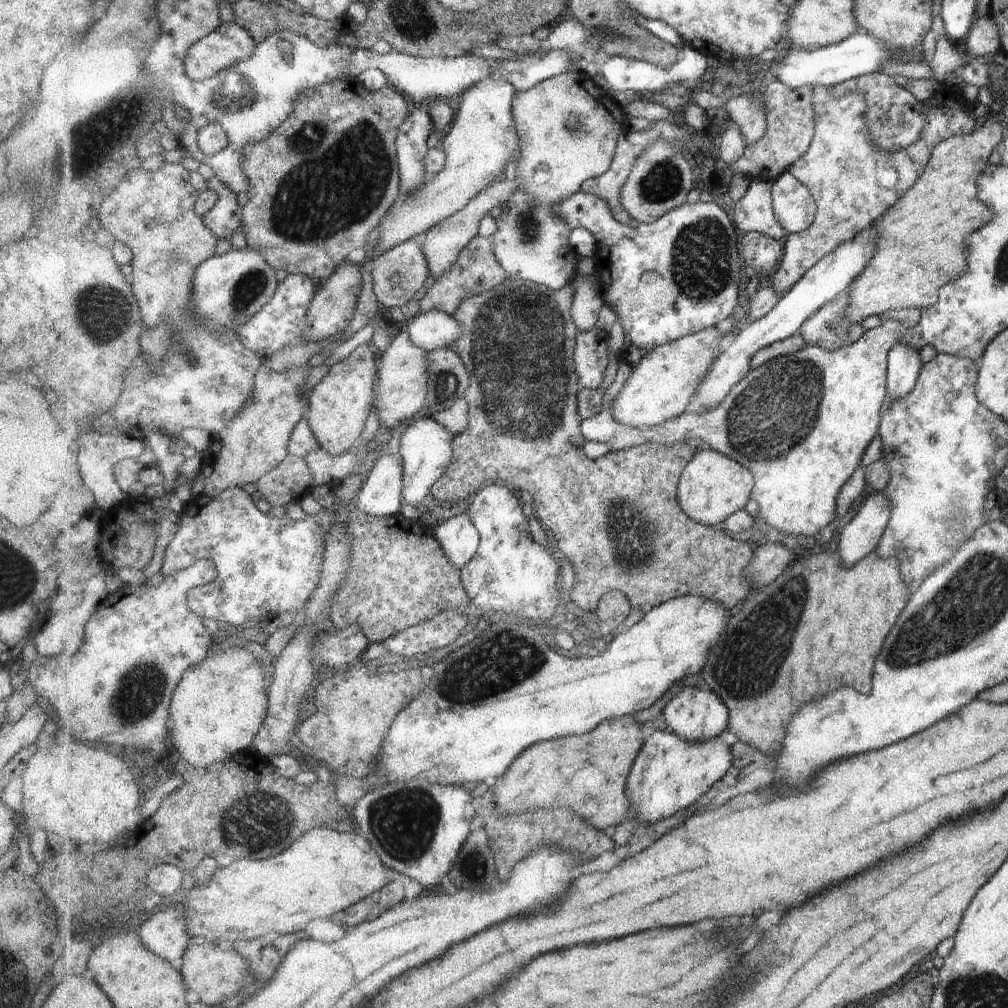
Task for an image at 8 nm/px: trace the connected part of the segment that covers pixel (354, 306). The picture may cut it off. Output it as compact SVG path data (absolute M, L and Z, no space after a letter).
M357 263L340 266L326 281L320 283L319 292L315 295L308 310L308 325L306 339L310 342L325 342L325 338L343 332L347 324L351 324L355 311L358 310L360 285L363 284L363 274Z

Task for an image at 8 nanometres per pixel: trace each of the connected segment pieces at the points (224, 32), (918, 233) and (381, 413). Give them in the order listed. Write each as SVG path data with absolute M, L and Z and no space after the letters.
M237 22L222 24L221 28L207 34L192 45L186 59L186 71L193 80L204 81L253 56L257 45L258 42Z
M985 116L969 134L950 136L931 149L916 182L873 224L874 255L847 290L851 322L893 309L933 306L939 288L966 271L965 237L994 217L977 198L976 180L989 165L989 154L1000 150L1002 128L997 117Z
M402 329L399 334L392 340L391 346L382 353L382 358L379 360L379 380L377 389L377 398L374 401L374 406L377 410L377 416L381 425L391 428L391 432L396 429L401 429L409 421L416 420L421 414L426 412L426 398L428 395L428 384L430 380L430 362L429 352L421 348L413 342L411 335Z

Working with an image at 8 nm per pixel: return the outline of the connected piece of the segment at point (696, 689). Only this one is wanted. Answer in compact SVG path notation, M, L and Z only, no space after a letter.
M696 685L683 687L677 696L671 698L665 707L661 725L682 737L683 740L701 742L728 733L730 720L730 710L720 696L713 692L707 692L707 690L701 690L700 686Z

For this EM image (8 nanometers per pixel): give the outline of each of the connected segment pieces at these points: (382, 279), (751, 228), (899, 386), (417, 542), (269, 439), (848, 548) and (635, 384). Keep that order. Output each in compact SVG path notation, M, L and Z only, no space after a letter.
M414 239L390 248L379 258L375 257L371 260L370 269L374 280L374 293L378 301L394 313L400 306L403 308L414 299L415 292L427 282L430 275L428 256Z
M755 179L747 194L734 206L734 223L744 233L758 232L784 241L788 230L777 220L772 190L774 183Z
M899 341L888 354L887 398L894 401L908 395L914 388L920 368L919 351L901 345Z
M353 506L346 512L347 524L350 526L352 542L352 559L346 583L342 585L333 604L330 606L331 625L335 629L348 629L350 625L360 625L370 645L382 643L401 631L435 618L445 611L457 611L465 615L471 604L471 597L465 590L457 568L432 530L409 520L402 512L395 516L376 517Z
M303 364L294 370L276 373L261 365L254 378L254 397L225 430L212 435L212 446L204 453L199 476L204 481L205 494L218 497L231 487L256 485L290 455L288 446L293 431L310 410L310 402L306 405L306 402L297 400L297 392L305 384L309 369Z
M869 490L860 501L861 505L858 512L853 516L852 520L845 525L843 532L839 535L841 542L839 542L837 550L847 568L851 568L851 566L857 564L861 558L865 558L865 554L868 555L874 552L877 543L880 542L884 528L888 524L891 510L887 497L883 497L880 492Z
M717 327L684 336L675 342L654 348L642 356L633 373L613 401L612 416L621 424L645 429L678 418L691 404L697 389L720 354L724 334Z

